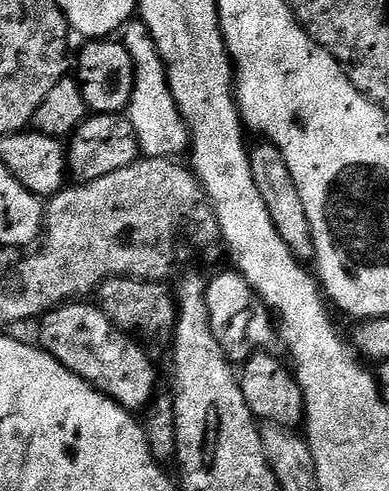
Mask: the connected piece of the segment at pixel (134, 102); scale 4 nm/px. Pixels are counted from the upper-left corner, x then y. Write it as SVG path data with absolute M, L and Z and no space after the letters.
M140 19L130 20L124 26L123 44L133 60L135 67L135 87L129 100L127 116L131 127L135 127L137 142L141 153L147 157L168 157L181 155L190 148L189 131L169 90L169 80L165 77L165 67L161 64L161 57L157 54L155 43L149 34L149 28Z

